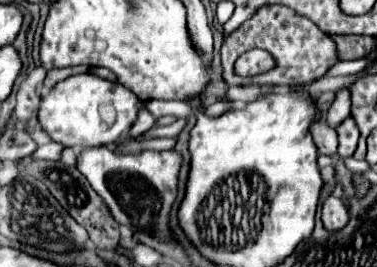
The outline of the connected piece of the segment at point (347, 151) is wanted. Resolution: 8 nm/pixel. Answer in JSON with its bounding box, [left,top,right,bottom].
[337,116,359,158]

